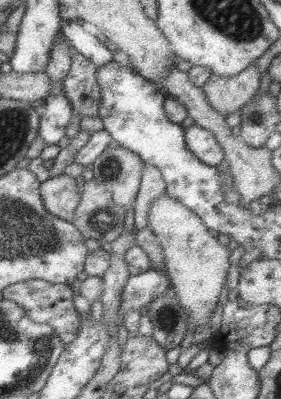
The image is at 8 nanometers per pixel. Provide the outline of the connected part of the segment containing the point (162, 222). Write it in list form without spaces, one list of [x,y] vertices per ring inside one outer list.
[[[166,192],[149,206],[147,219],[147,227],[161,246],[163,265],[167,268],[167,278],[176,293],[178,305],[188,315],[188,330],[203,328],[211,318],[224,287],[226,270],[230,266],[228,247],[208,233],[197,214],[170,198]]]

